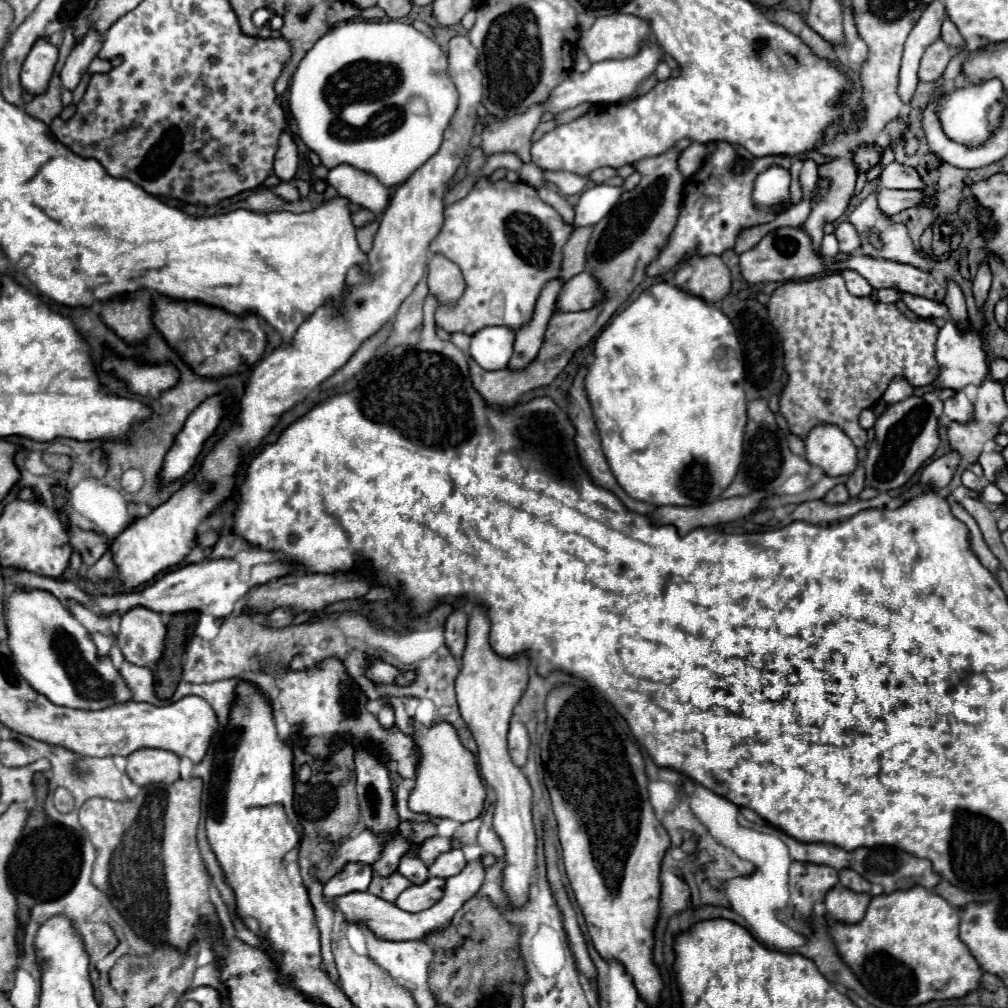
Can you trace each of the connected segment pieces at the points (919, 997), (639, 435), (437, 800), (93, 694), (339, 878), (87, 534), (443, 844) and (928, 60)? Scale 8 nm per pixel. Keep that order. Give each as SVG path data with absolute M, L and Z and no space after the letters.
M921 886L875 896L869 902L867 914L859 924L835 922L831 924L829 932L837 944L839 956L851 970L855 970L855 976L861 980L861 984L869 986L867 990L873 996L889 1004L921 1006L931 1000L963 998L979 988L983 976L977 960L973 960L965 944L959 940L959 910L949 906L947 900L943 900L939 894L929 892Z
M659 282L647 288L645 292L639 294L637 300L633 300L625 310L621 310L609 326L597 336L595 340L595 362L589 366L589 372L585 376L585 386L587 386L587 396L593 408L593 416L601 434L601 444L605 458L621 484L621 488L635 500L649 502L653 506L659 504L677 504L677 506L699 506L699 504L709 504L719 500L723 490L733 482L737 476L741 456L743 456L743 434L745 434L745 422L747 422L747 398L743 387L744 381L744 361L739 340L735 336L735 328L731 320L715 306L707 304L701 298L695 298L673 284Z
M415 722L413 740L421 750L421 760L417 766L415 788L409 796L409 808L413 812L451 818L457 822L469 822L477 818L483 812L487 792L479 776L475 756L459 742L455 728L447 722L439 722L433 726L423 726Z
M13 588L5 602L5 616L17 672L53 704L77 710L103 710L133 698L131 688L111 658L97 654L97 646L89 638L87 628L53 594Z
M347 862L335 876L325 882L323 898L327 904L335 904L335 898L349 892L363 892L371 882L371 866L363 862Z
M69 530L69 536L71 536L73 550L81 552L83 554L83 562L87 562L87 564L97 562L103 556L103 552L107 550L107 544L103 542L103 538L97 532L91 532L91 530Z
M435 836L433 840L425 840L425 844L421 844L421 850L419 850L419 858L431 866L439 854L443 852L449 852L451 850L451 840L449 838L441 838L441 836Z
M937 38L923 54L921 58L921 66L919 66L919 80L925 80L925 82L933 82L937 78L943 76L949 60L951 60L951 48L941 40Z

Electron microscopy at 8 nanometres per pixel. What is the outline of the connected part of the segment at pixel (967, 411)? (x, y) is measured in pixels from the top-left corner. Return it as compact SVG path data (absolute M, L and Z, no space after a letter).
M957 392L955 396L951 396L949 400L943 402L945 404L945 416L953 422L961 422L967 424L973 420L973 404L967 400L967 396L963 392Z

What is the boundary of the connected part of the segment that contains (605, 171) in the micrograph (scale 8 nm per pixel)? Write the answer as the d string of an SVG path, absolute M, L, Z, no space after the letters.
M599 168L599 170L595 170L595 172L589 174L589 180L595 182L595 184L603 184L603 182L607 182L613 176L615 176L613 168Z

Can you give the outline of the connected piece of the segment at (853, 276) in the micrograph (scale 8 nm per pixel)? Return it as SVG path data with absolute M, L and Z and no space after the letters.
M841 272L841 276L845 278L847 282L847 290L853 294L853 296L871 296L873 294L873 288L871 284L857 272Z

